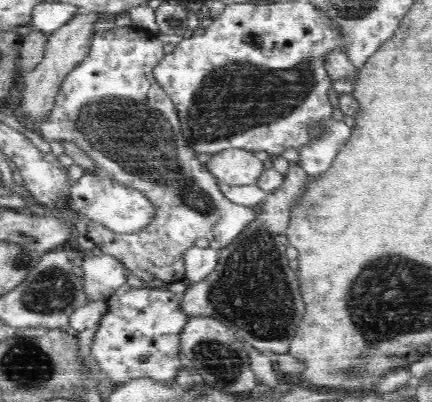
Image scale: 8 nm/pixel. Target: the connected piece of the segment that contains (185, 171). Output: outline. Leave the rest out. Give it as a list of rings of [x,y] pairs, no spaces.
[[[133,24],[95,32],[88,55],[64,77],[51,117],[44,122],[37,122],[35,133],[42,135],[48,142],[73,141],[96,162],[93,173],[97,177],[107,177],[124,187],[138,189],[152,202],[156,217],[146,229],[118,234],[100,223],[89,222],[86,237],[92,239],[95,247],[103,253],[123,263],[126,270],[142,269],[154,275],[155,279],[169,284],[187,279],[183,260],[185,250],[199,243],[217,250],[226,247],[244,232],[248,223],[258,217],[258,208],[230,201],[220,191],[217,177],[205,168],[190,148],[181,129],[178,111],[153,74],[153,69],[164,56],[164,43],[157,35]]]

